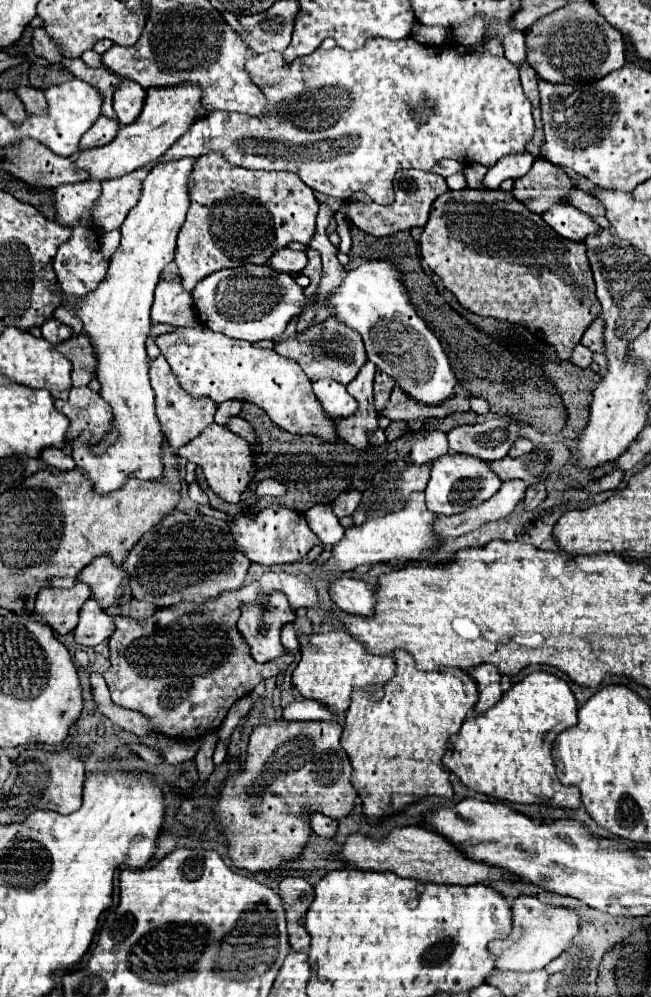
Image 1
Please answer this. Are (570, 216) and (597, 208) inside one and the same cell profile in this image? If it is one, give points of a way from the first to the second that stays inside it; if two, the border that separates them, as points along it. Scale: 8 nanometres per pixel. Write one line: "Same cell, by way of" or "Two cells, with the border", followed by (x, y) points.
Two cells, with the border (563, 201), (567, 205), (572, 205), (575, 209), (592, 216)

